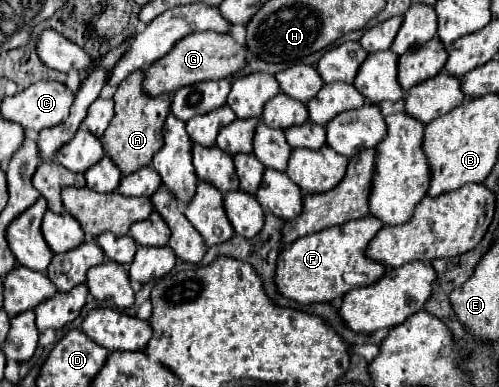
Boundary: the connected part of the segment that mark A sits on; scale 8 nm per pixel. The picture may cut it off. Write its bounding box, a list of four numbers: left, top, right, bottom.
[101,71,169,175]

